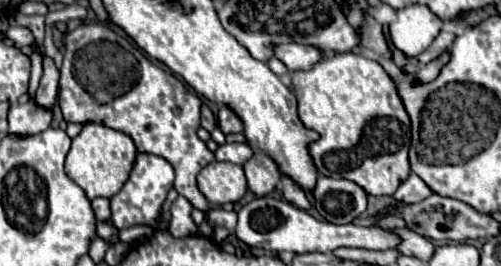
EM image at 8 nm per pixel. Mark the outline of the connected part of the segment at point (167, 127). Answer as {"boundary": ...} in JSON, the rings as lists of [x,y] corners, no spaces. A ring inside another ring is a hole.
{"boundary":[[[83,24],[65,36],[65,58],[63,58],[61,80],[59,80],[59,106],[61,106],[65,122],[75,122],[75,124],[95,122],[95,124],[103,124],[103,126],[129,134],[139,152],[163,156],[175,168],[175,190],[181,196],[185,196],[195,208],[207,212],[209,202],[197,188],[197,174],[203,166],[211,164],[215,156],[205,146],[205,142],[197,136],[201,104],[203,104],[201,98],[191,88],[187,88],[179,78],[175,78],[165,68],[153,64],[137,48],[137,44],[133,44],[129,38],[119,36],[109,26]],[[97,92],[109,94],[107,102],[97,100],[95,98]]]}

